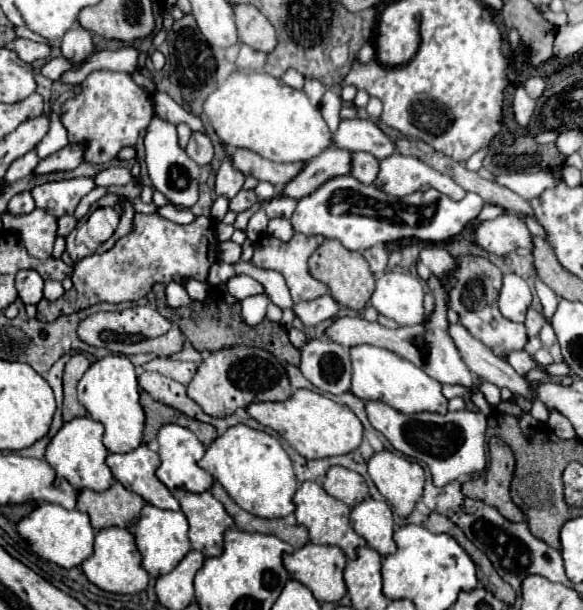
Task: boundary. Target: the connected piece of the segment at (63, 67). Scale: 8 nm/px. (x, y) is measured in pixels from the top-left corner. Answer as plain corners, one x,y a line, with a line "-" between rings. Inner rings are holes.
57,57
57,59
51,59
51,61
47,61
39,71
41,71
41,75
45,75
47,79
51,79
51,81
57,81
59,77
61,77
61,73
63,71
67,71
71,65
67,63
67,59
63,59
63,57

